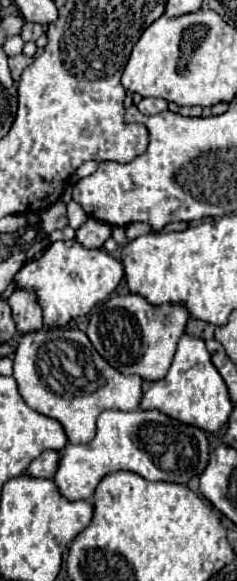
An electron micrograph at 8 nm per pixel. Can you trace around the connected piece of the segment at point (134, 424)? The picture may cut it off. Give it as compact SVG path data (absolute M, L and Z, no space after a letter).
M104 410L98 416L98 430L88 444L68 444L62 450L54 482L68 500L90 500L98 482L112 472L130 470L146 480L164 480L188 484L192 476L200 476L208 464L208 434L196 426L174 420L160 410Z

